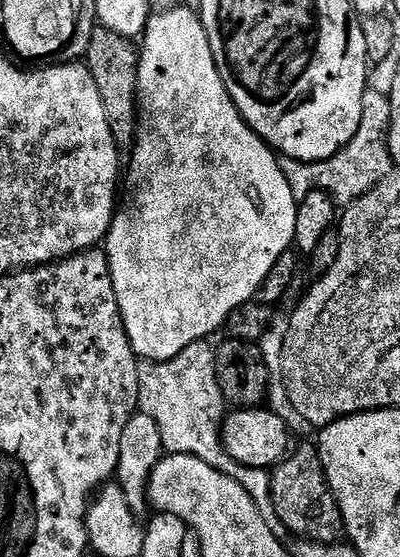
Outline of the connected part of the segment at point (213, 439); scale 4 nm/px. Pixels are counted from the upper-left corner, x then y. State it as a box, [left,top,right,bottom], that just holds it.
[138,341,287,536]

